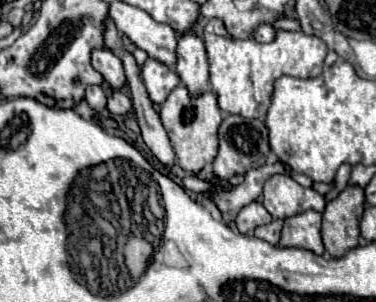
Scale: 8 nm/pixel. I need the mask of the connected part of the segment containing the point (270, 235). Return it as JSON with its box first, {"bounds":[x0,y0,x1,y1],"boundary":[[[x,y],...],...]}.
{"bounds":[256,220,282,246],"boundary":[[[272,220],[270,224],[256,228],[256,238],[276,246],[278,240],[280,240],[280,230],[282,230],[282,220]]]}

